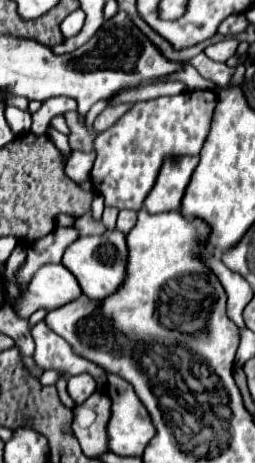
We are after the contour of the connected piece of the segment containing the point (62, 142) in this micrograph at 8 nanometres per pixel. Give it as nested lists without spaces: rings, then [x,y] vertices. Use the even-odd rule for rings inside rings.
[[[49,125],[47,133],[50,136],[51,140],[54,142],[56,147],[61,151],[63,156],[67,158],[71,152],[68,143],[68,136],[62,134],[61,132],[55,130],[52,126]],[[51,133],[51,134],[50,134]]]

